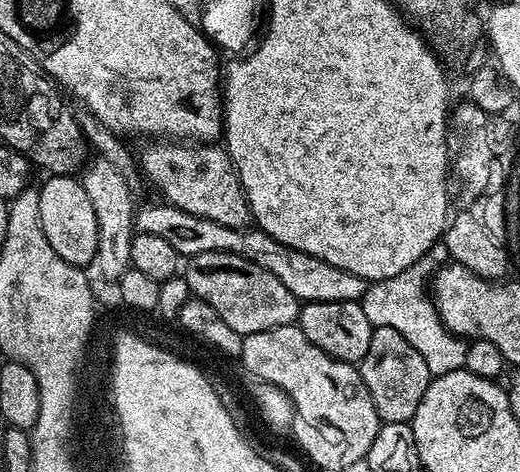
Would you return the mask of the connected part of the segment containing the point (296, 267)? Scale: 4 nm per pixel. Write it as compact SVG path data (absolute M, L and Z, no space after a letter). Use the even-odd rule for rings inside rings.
M167 203L148 205L135 210L135 232L159 235L166 239L170 247L187 259L194 255L202 255L206 251L222 251L233 253L242 259L250 259L250 263L258 263L274 279L285 285L290 295L297 297L302 303L305 301L321 301L334 303L335 301L360 301L364 296L366 282L350 271L342 271L342 267L334 267L322 259L314 259L314 255L306 255L302 251L294 251L294 247L286 247L278 243L273 237L267 237L262 230L255 227L246 229L231 229L222 227L210 219L202 219L190 215L186 211L174 208Z

